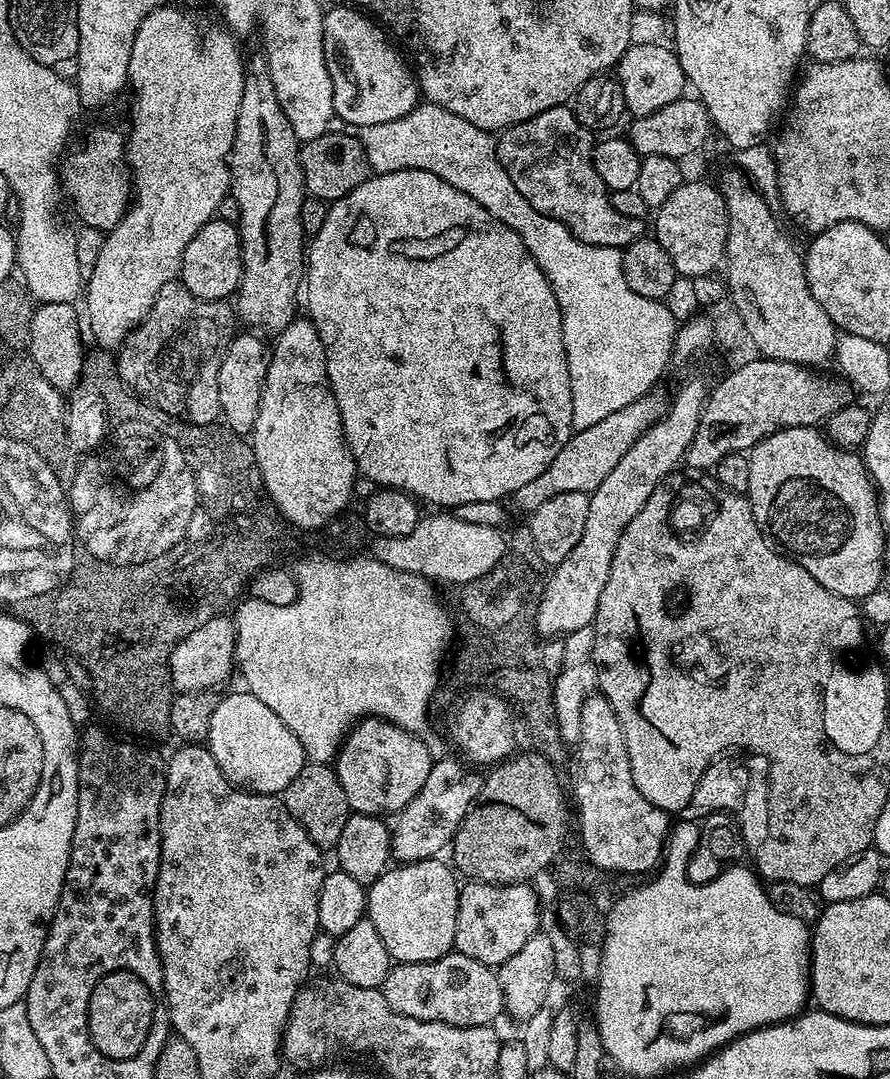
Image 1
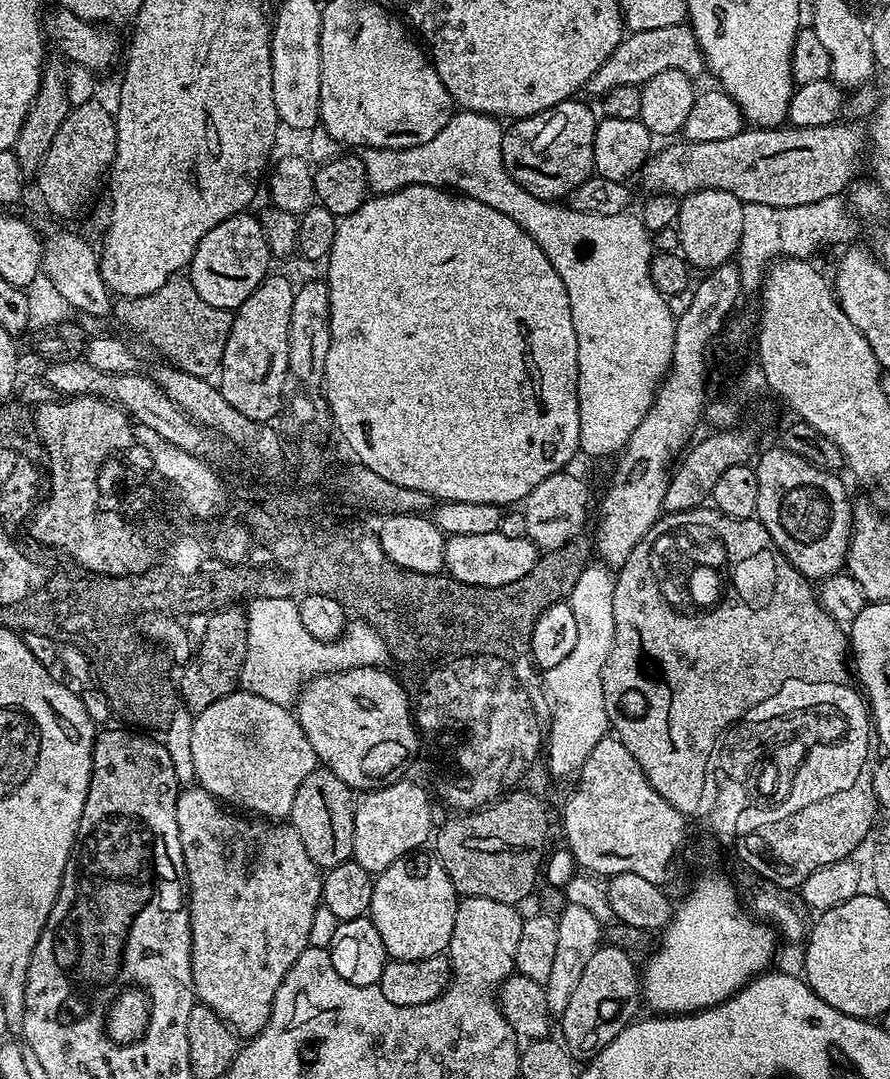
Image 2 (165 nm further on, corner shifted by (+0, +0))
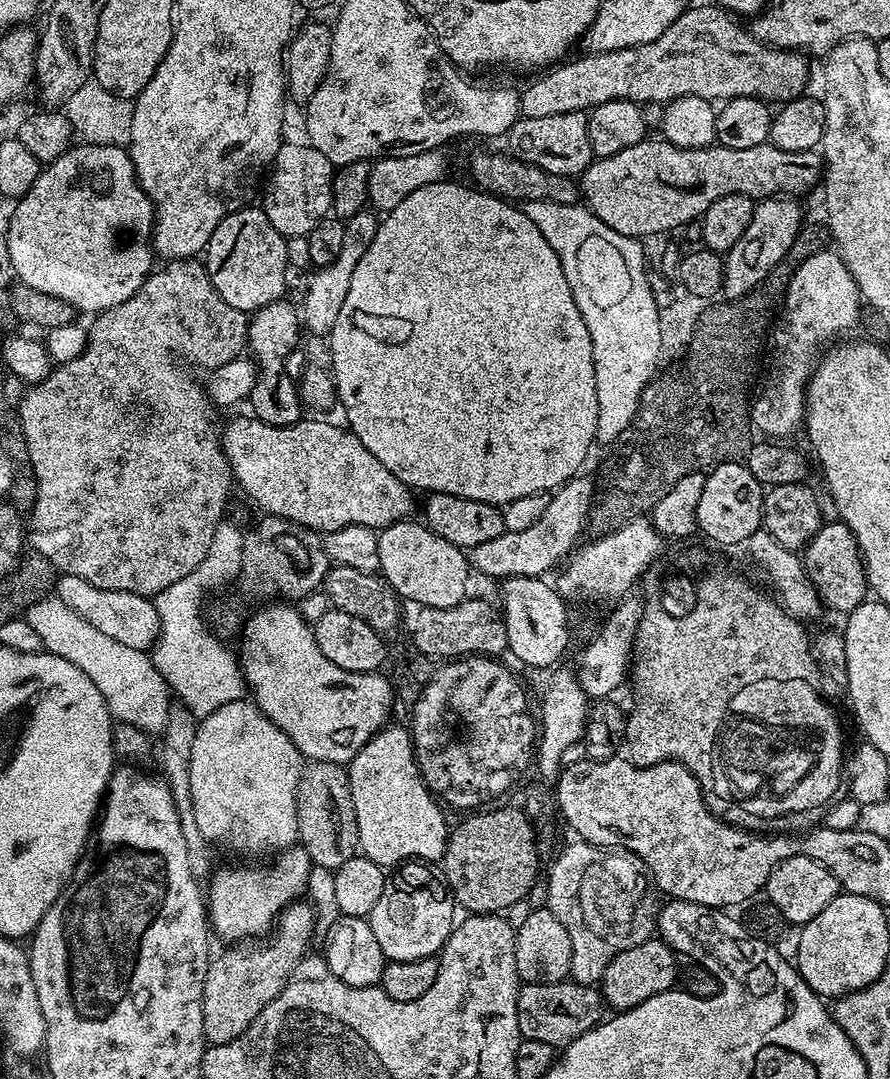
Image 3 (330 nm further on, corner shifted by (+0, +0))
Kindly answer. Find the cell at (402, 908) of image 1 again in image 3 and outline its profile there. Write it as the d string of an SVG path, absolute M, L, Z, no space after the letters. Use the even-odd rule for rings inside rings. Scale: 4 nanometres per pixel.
M408 866L397 872L400 872L397 876L389 875L385 879L382 898L378 898L374 910L366 917L370 930L374 930L374 939L382 946L385 961L414 962L418 958L436 956L457 919L458 908L452 894L439 875L431 876L420 868L411 872Z

